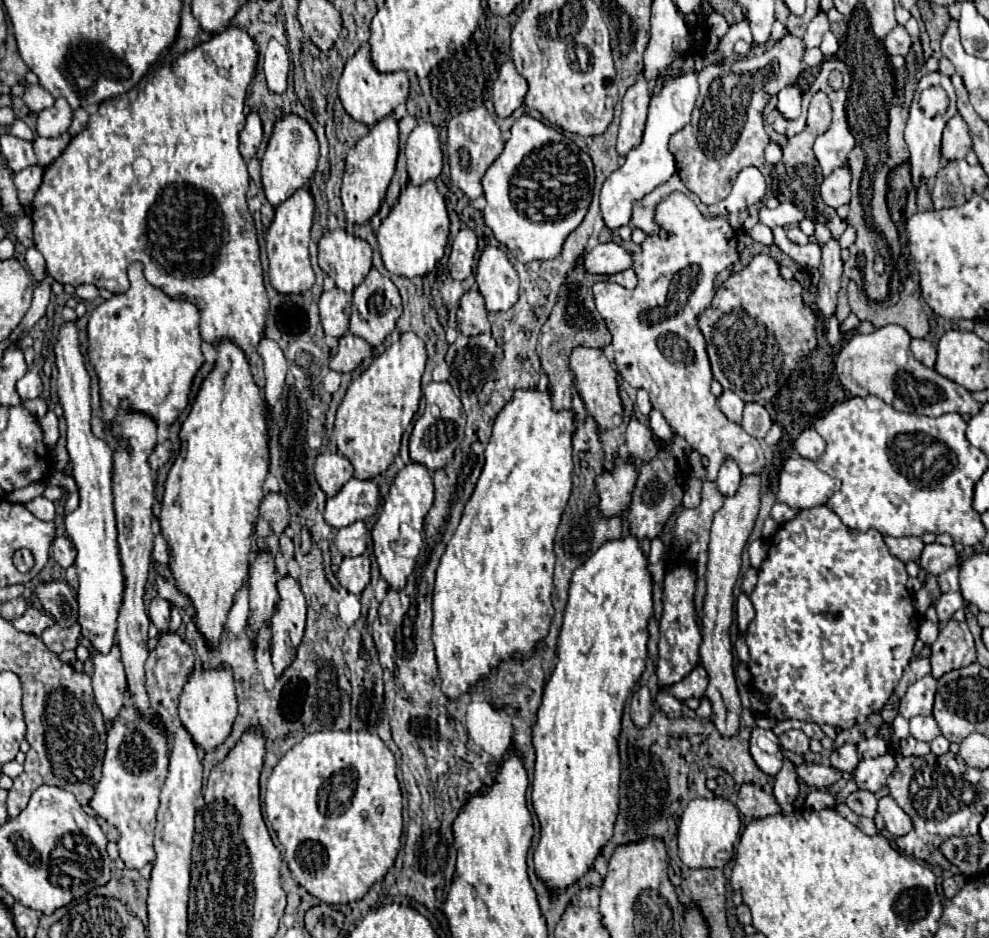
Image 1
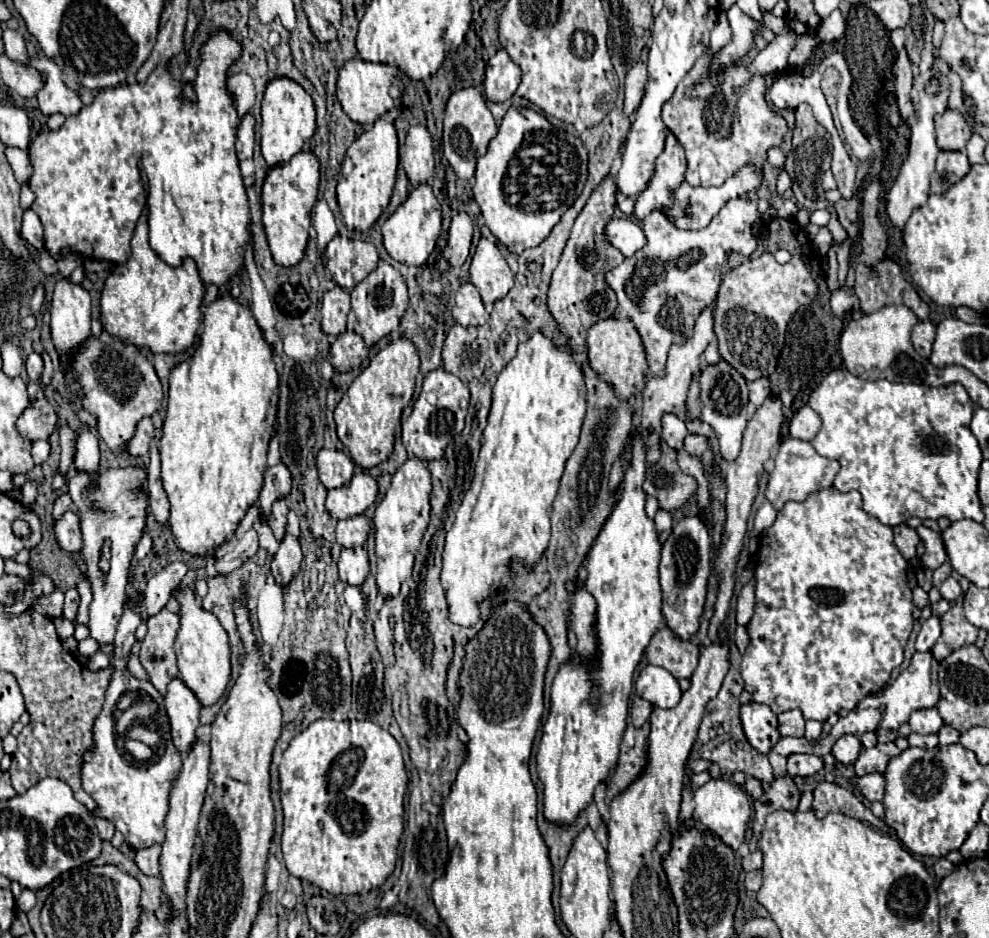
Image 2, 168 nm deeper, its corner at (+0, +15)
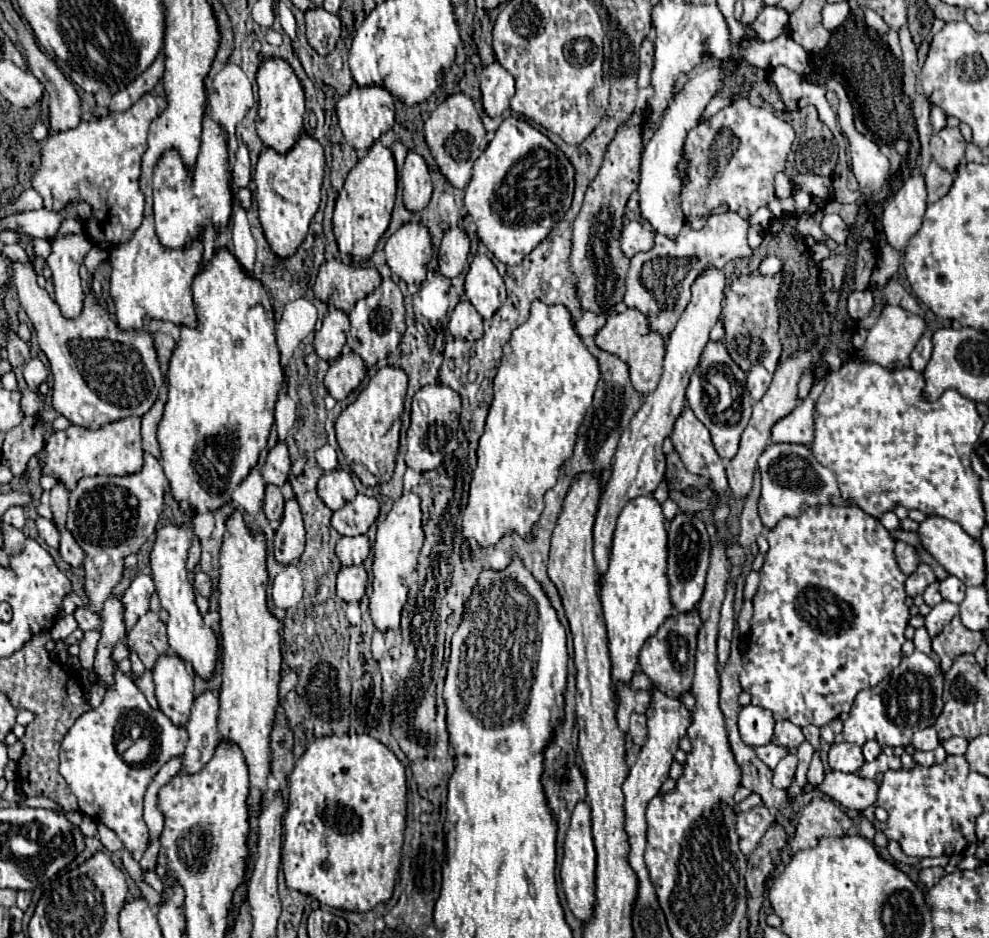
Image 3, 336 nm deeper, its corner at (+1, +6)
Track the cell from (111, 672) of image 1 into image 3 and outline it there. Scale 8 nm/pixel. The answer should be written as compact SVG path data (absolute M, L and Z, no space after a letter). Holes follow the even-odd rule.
M144 453L142 471L122 477L84 477L78 481L78 487L70 491L66 527L84 551L84 591L88 595L88 603L84 607L92 613L100 613L102 605L114 595L114 587L122 581L124 559L130 553L138 553L148 537L154 535L162 513L164 485L166 477L162 465L152 455Z

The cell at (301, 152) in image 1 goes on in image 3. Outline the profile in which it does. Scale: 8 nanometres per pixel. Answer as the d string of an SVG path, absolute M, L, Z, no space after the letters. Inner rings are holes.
M266 59L256 73L256 81L260 97L258 119L256 119L258 137L262 139L266 149L274 149L276 153L288 153L296 145L298 137L304 133L306 109L304 109L302 85L292 67L284 59Z

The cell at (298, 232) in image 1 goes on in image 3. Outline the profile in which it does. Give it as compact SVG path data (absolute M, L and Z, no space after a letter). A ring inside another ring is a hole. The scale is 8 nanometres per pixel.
M302 135L286 155L278 155L274 149L262 151L254 173L254 197L258 201L258 219L266 241L270 241L270 249L274 249L278 257L290 257L290 253L294 253L294 249L298 249L298 245L306 239L310 221L320 207L324 167L326 161L322 145L310 135Z

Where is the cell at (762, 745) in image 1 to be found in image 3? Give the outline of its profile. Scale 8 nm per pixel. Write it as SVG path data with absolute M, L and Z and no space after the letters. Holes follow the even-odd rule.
M746 705L738 715L740 737L750 747L762 747L772 741L774 735L774 717L768 709Z

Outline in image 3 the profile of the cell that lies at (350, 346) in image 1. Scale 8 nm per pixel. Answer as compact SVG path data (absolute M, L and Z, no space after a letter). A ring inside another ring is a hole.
M344 349L340 357L330 363L324 383L326 383L326 389L332 393L332 397L340 401L350 391L354 391L364 377L366 377L366 365L362 357L358 357L350 349Z

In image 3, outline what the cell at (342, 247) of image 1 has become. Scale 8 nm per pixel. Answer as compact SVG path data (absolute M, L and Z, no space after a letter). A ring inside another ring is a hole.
M326 259L320 265L314 293L324 303L350 311L354 303L380 285L382 277L374 267L354 267L340 259Z

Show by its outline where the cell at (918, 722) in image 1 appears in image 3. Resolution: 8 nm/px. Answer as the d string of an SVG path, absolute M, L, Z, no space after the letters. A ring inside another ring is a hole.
M926 727L922 731L916 731L914 733L914 739L912 739L912 745L914 745L914 749L934 751L940 745L940 739L938 739L936 729L934 727Z

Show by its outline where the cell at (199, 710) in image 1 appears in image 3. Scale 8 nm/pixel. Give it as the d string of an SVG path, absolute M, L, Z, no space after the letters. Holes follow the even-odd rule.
M166 525L156 533L156 545L152 549L150 561L152 561L152 579L156 585L158 597L160 597L160 605L168 611L170 619L168 619L168 643L170 643L170 651L178 657L182 657L182 661L188 665L188 669L192 669L192 673L196 677L200 677L202 681L210 681L216 669L216 661L218 661L218 637L216 633L204 625L202 615L196 607L196 599L194 599L194 587L188 579L186 573L186 555L188 555L188 547L192 543L192 533L190 529L184 527L176 527L176 525Z

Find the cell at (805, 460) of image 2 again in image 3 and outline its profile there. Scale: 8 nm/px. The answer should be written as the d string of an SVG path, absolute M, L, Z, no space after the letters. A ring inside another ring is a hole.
M790 443L768 445L768 449L758 459L758 469L762 473L762 495L760 495L758 511L760 511L762 523L768 529L772 529L782 517L796 517L798 513L802 513L806 507L812 507L812 505L822 505L822 503L836 503L836 505L844 503L844 505L848 505L848 501L844 501L840 497L834 471L826 469L824 465L820 465L806 445L790 445Z

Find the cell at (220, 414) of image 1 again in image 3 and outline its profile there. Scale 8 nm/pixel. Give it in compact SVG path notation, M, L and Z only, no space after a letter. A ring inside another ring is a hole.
M226 249L216 251L212 263L196 275L192 293L198 327L180 327L180 341L168 367L168 401L158 425L158 443L162 449L162 469L174 499L190 515L202 515L206 511L214 513L230 501L234 489L248 477L266 449L284 371L276 347L276 323L268 291L242 271L232 253Z

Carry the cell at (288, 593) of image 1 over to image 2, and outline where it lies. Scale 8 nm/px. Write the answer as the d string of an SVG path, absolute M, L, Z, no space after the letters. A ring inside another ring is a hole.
M285 532L283 540L279 542L279 550L271 560L271 572L277 580L277 584L289 584L295 574L299 572L303 554L301 554L301 544L297 536L291 536Z

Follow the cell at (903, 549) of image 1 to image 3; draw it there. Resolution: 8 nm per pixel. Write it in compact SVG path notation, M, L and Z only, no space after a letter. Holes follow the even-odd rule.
M896 541L896 559L898 559L902 573L906 573L906 575L914 573L914 569L918 567L918 555L916 555L914 547L904 541Z

